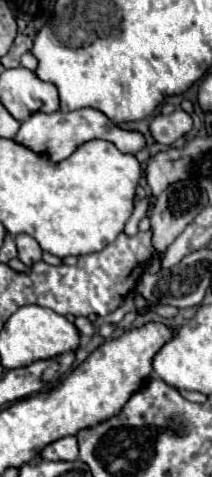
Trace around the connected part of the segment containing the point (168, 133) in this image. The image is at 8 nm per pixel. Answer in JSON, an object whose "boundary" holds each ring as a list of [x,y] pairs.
{"boundary":[[[175,110],[169,116],[155,116],[149,130],[155,142],[163,146],[173,146],[191,130],[191,116],[183,110]]]}

